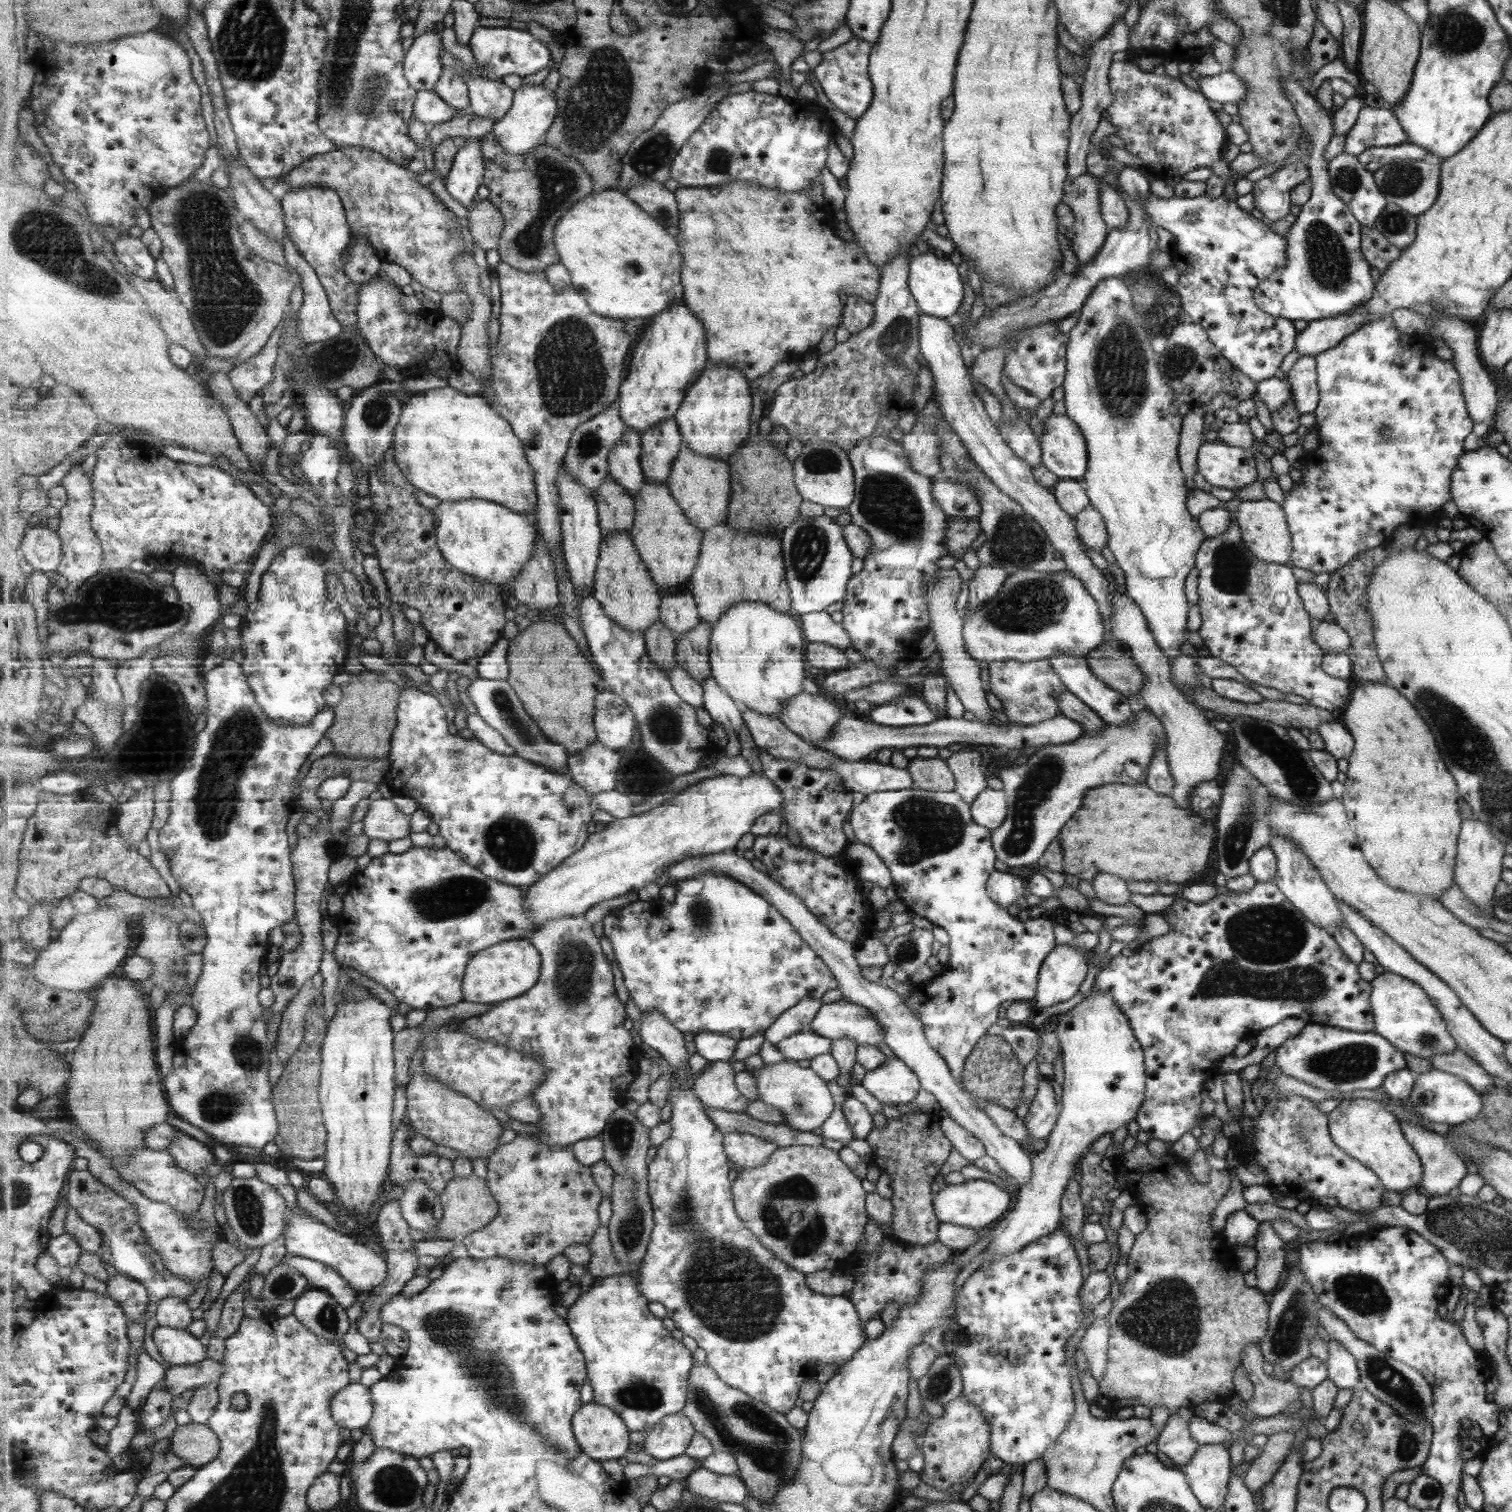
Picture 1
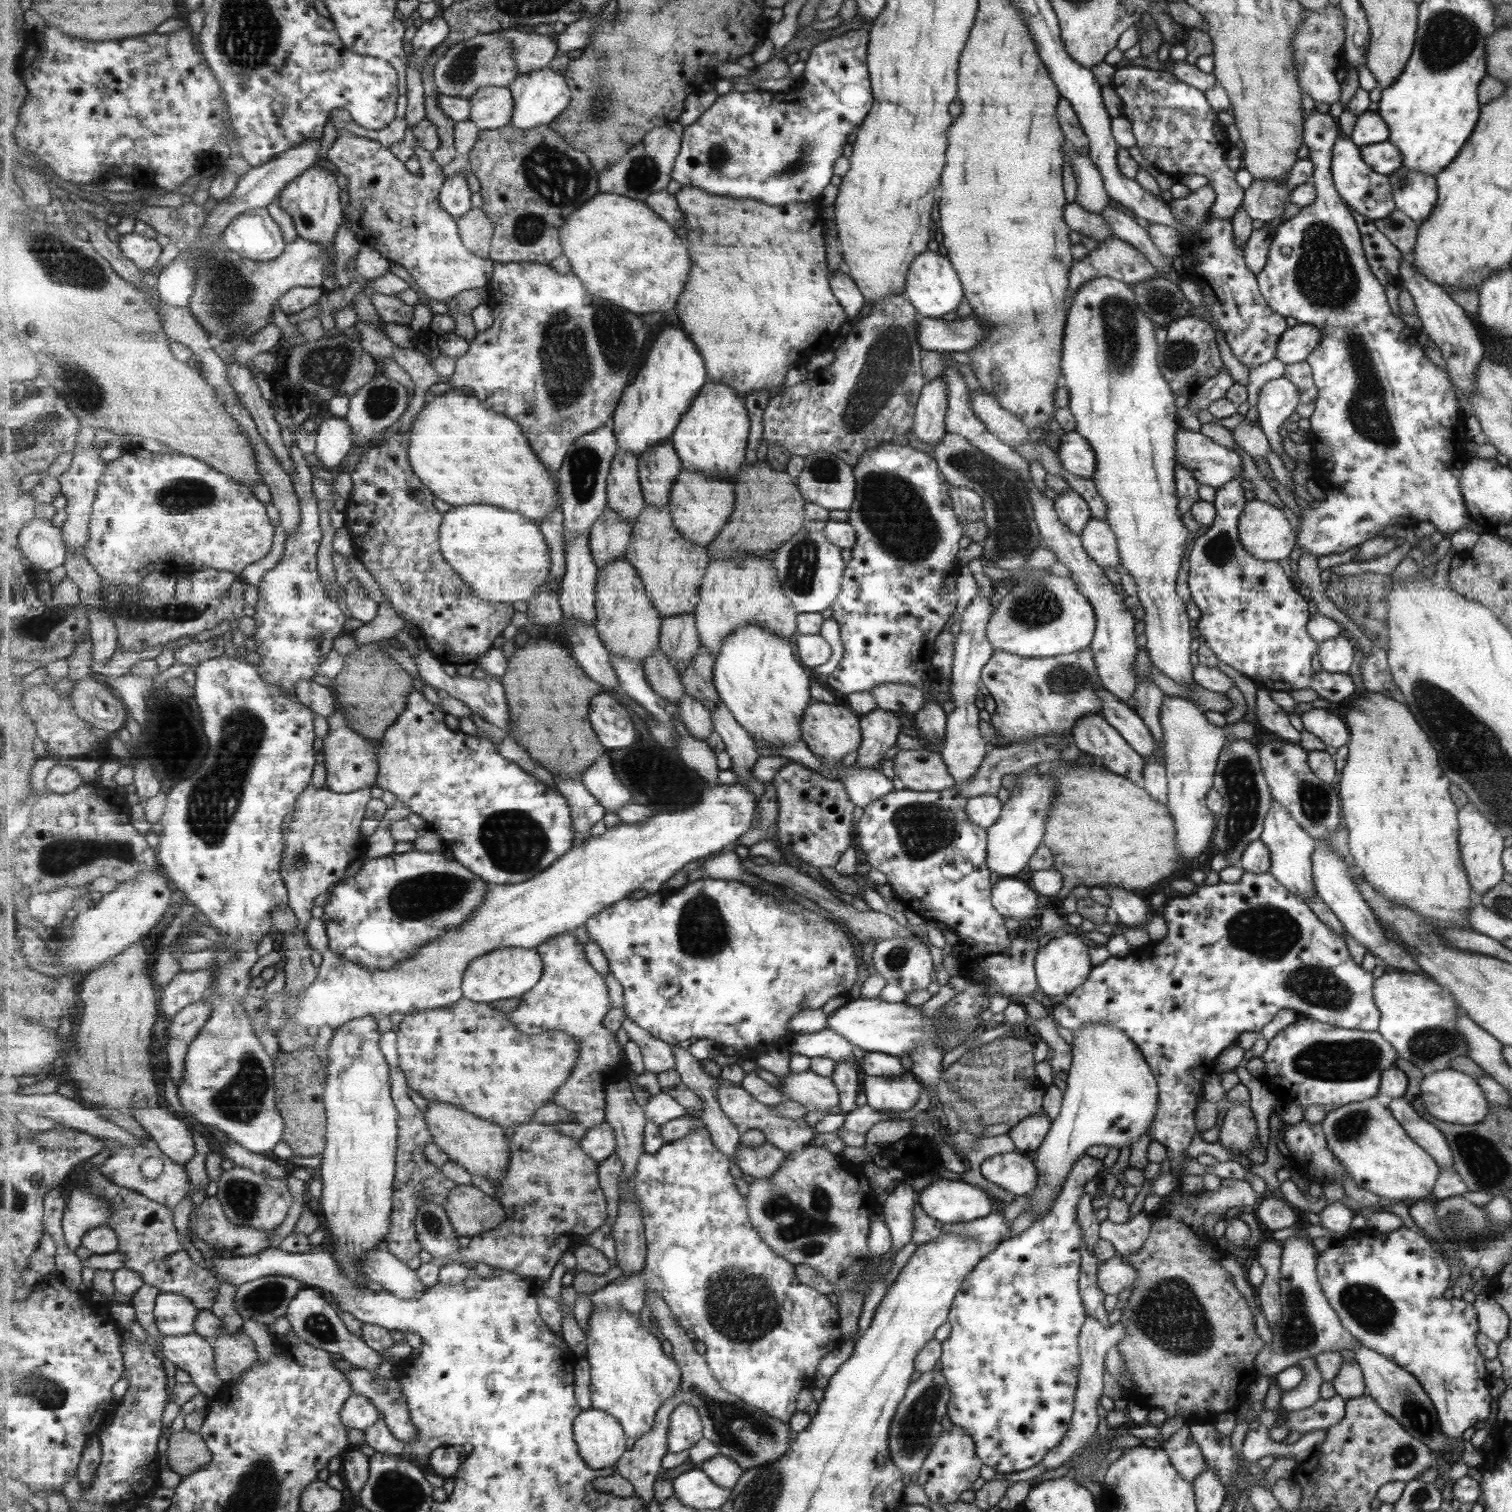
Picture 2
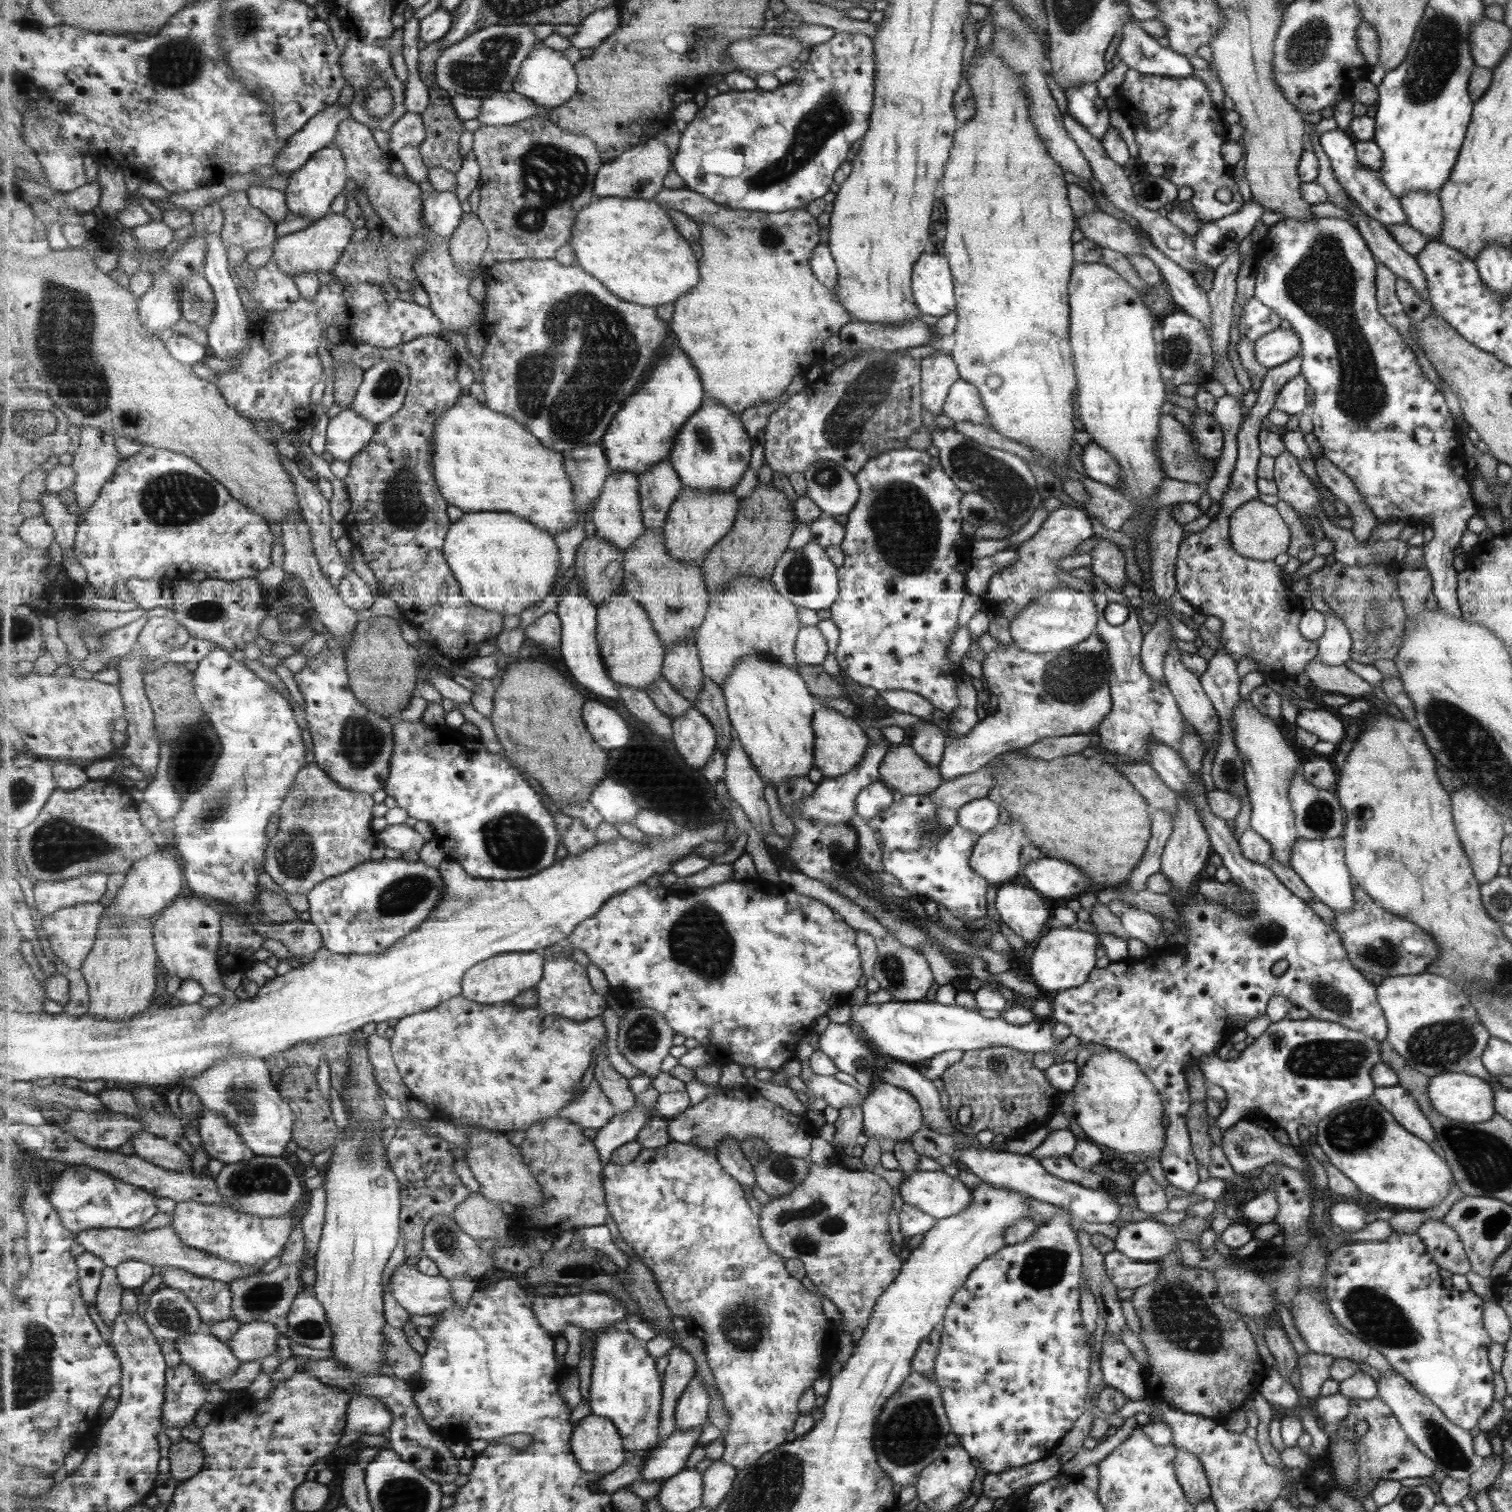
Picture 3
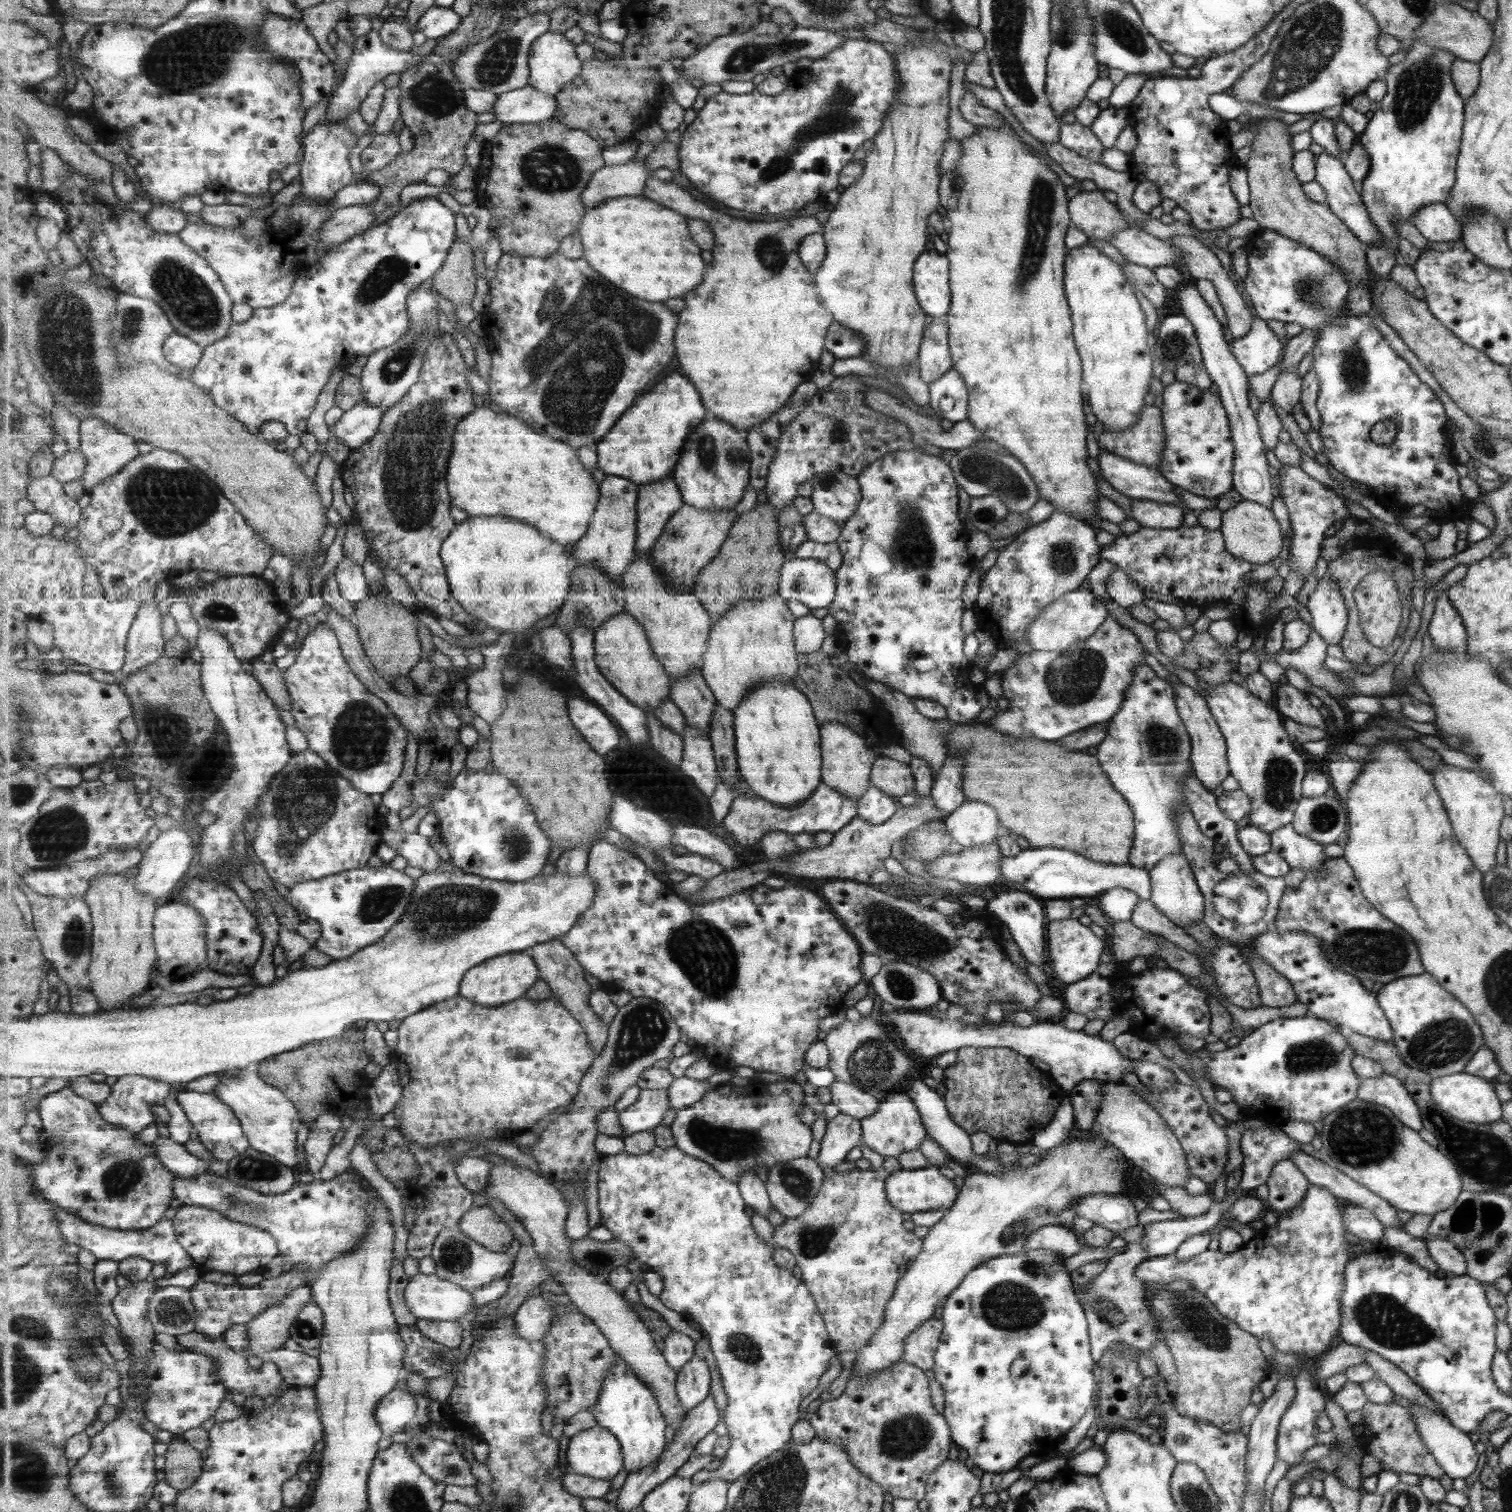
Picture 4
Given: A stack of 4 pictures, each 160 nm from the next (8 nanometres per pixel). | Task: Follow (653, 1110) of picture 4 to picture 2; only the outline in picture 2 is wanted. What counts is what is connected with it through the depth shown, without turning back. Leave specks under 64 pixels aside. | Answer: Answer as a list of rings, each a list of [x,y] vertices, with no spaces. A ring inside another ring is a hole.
[[[605,1122],[588,1129],[580,1144],[583,1152],[601,1164],[617,1151],[617,1134],[609,1122]]]

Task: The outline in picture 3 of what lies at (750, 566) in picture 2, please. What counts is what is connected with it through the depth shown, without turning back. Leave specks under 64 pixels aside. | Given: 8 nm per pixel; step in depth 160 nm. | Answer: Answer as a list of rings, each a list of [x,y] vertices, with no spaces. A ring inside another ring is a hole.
[[[742,575],[727,586],[710,599],[710,611],[696,636],[704,674],[724,688],[743,658],[757,655],[797,668],[796,643],[803,627],[799,606],[783,596],[772,580],[762,577]]]

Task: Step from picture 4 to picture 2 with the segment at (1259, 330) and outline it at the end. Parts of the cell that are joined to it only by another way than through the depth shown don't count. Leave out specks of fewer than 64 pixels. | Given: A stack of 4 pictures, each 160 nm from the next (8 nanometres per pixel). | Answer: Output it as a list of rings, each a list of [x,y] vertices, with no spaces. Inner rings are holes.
[[[1296,324],[1281,334],[1273,358],[1282,365],[1303,362],[1317,348],[1320,340],[1321,332],[1318,329],[1307,324]]]

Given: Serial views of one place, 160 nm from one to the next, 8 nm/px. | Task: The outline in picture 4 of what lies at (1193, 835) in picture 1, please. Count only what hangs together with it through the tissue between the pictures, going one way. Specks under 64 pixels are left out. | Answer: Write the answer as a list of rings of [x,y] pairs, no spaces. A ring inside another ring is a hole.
[[[984,722],[953,726],[945,738],[944,747],[947,756],[961,760],[962,790],[966,801],[978,801],[995,809],[1001,831],[1025,838],[1031,849],[1060,848],[1098,863],[1127,864],[1134,838],[1134,813],[1126,798],[1110,783],[1097,757],[1088,755],[1085,750],[1063,748],[1057,742],[1050,743],[1031,737],[1015,740],[987,728]]]

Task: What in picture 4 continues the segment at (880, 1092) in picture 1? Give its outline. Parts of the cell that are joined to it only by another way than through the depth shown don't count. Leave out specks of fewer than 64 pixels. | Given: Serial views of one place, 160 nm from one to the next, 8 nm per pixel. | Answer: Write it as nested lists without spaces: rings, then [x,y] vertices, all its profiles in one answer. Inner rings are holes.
[[[902,1092],[889,1093],[880,1101],[878,1110],[859,1121],[861,1144],[882,1157],[896,1158],[901,1153],[918,1150],[921,1142],[925,1140],[924,1124],[919,1120],[919,1112],[915,1110],[914,1101]]]

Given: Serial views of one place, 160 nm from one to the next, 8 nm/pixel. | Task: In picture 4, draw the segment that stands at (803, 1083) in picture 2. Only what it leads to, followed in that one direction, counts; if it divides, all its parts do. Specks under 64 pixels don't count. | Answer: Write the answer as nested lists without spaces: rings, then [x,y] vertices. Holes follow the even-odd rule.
[[[834,1081],[828,1086],[831,1100],[837,1106],[838,1112],[857,1120],[871,1116],[878,1110],[879,1103],[870,1093],[863,1092],[857,1085],[845,1084],[843,1081]]]

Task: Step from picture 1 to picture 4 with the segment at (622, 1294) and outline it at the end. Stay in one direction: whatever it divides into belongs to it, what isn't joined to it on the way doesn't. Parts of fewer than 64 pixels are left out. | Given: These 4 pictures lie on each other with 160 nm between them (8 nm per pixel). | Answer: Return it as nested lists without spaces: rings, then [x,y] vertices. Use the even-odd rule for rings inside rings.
[[[616,1357],[616,1363],[604,1379],[602,1395],[593,1411],[596,1422],[613,1432],[621,1441],[624,1454],[624,1468],[628,1474],[639,1472],[658,1462],[667,1448],[667,1420],[659,1408],[654,1389],[623,1360]]]

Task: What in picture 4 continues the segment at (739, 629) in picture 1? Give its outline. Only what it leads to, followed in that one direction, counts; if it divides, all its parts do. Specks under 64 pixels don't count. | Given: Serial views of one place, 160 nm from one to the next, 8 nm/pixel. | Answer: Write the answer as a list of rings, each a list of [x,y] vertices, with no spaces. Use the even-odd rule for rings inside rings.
[[[767,681],[747,693],[741,706],[734,711],[736,749],[740,774],[748,781],[753,795],[783,808],[793,808],[807,801],[818,788],[819,768],[822,768],[822,750],[819,750],[819,728],[807,695],[793,682]]]

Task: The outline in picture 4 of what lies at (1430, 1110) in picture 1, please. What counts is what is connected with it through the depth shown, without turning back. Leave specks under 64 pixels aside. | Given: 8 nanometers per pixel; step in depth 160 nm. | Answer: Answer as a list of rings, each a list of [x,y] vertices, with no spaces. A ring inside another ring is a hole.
[[[1463,1071],[1435,1077],[1430,1081],[1430,1095],[1443,1112],[1457,1120],[1475,1124],[1491,1124],[1502,1119],[1502,1102],[1499,1102],[1491,1081],[1486,1081],[1482,1077],[1471,1076]]]

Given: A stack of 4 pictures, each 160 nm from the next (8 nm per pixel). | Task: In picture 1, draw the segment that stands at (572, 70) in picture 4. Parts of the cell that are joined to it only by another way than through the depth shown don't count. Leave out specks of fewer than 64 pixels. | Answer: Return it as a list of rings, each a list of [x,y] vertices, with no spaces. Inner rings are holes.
[[[545,83],[525,85],[516,89],[513,106],[501,120],[495,122],[493,132],[505,151],[514,155],[523,154],[544,142],[547,131],[555,122],[558,112],[559,99],[556,90],[550,91]]]

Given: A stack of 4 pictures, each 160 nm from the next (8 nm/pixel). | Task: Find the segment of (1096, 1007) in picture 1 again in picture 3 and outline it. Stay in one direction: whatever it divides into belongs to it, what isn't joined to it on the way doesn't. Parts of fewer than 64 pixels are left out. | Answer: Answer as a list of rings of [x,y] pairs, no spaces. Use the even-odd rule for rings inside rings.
[[[1108,1047],[1090,1048],[1091,1055],[1073,1086],[1075,1122],[1095,1145],[1137,1157],[1160,1157],[1166,1147],[1166,1121],[1158,1089],[1125,1053]]]

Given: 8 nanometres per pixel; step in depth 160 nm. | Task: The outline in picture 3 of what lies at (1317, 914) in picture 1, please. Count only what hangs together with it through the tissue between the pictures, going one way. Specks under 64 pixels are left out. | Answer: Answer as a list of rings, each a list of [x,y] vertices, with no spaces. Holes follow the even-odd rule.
[[[1239,700],[1231,711],[1233,744],[1243,761],[1243,780],[1250,804],[1247,828],[1270,841],[1273,860],[1289,867],[1290,846],[1297,839],[1294,827],[1294,811],[1290,808],[1290,780],[1300,766],[1300,761],[1287,740],[1281,736],[1279,726],[1249,700]]]

